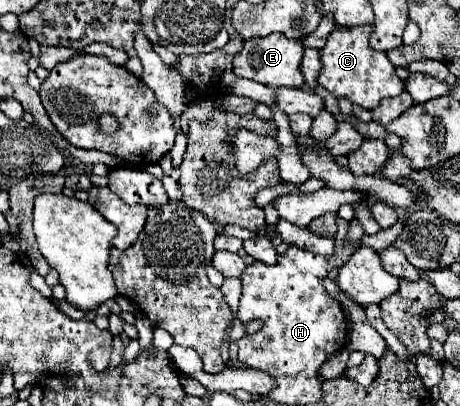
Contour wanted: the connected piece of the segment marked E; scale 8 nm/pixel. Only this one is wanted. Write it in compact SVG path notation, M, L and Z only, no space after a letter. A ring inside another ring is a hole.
M271 33L267 37L255 37L247 39L243 49L233 59L233 73L243 79L251 79L269 87L301 87L303 85L303 73L299 69L303 57L303 47L299 45L299 39L287 39L279 37L277 33Z

